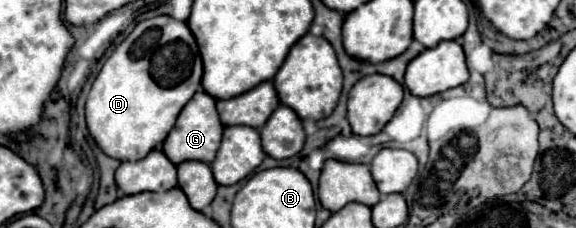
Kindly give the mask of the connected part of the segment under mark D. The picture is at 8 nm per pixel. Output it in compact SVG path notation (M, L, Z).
M171 16L143 20L115 48L97 74L85 104L87 128L97 146L115 160L135 162L159 148L179 112L199 90L203 64L185 22Z

